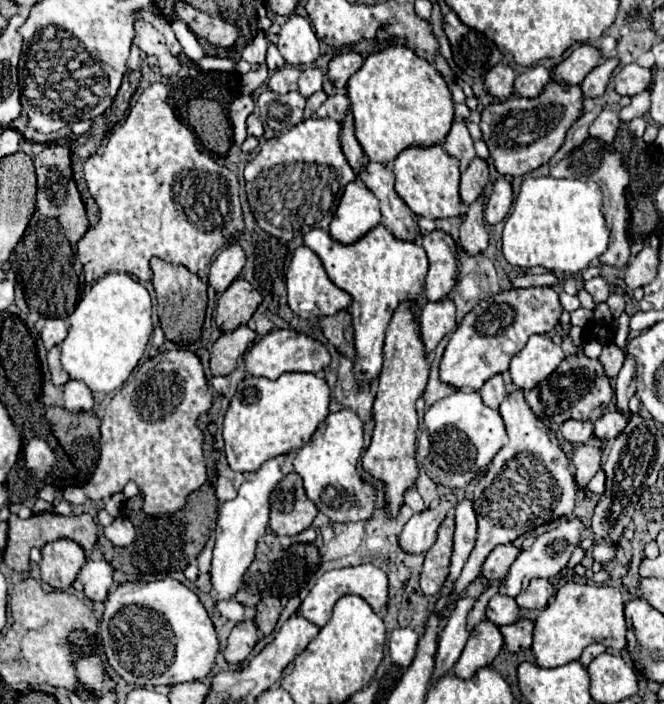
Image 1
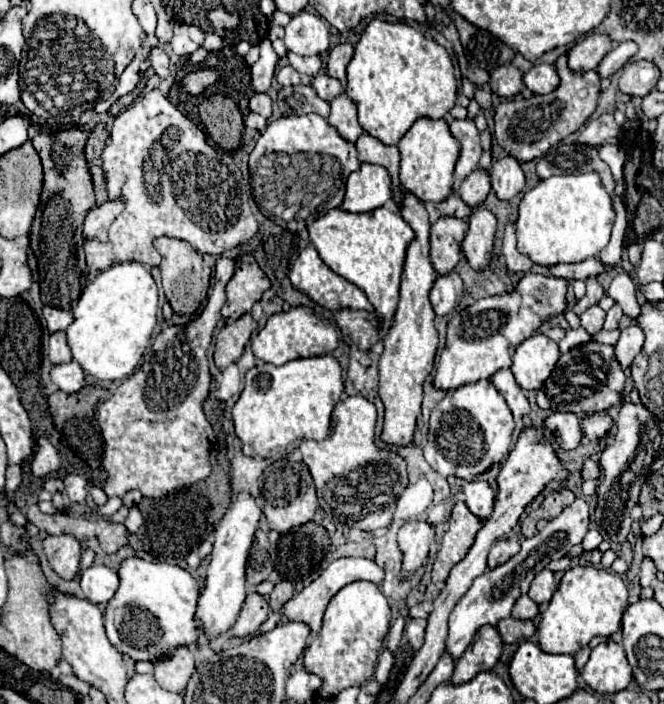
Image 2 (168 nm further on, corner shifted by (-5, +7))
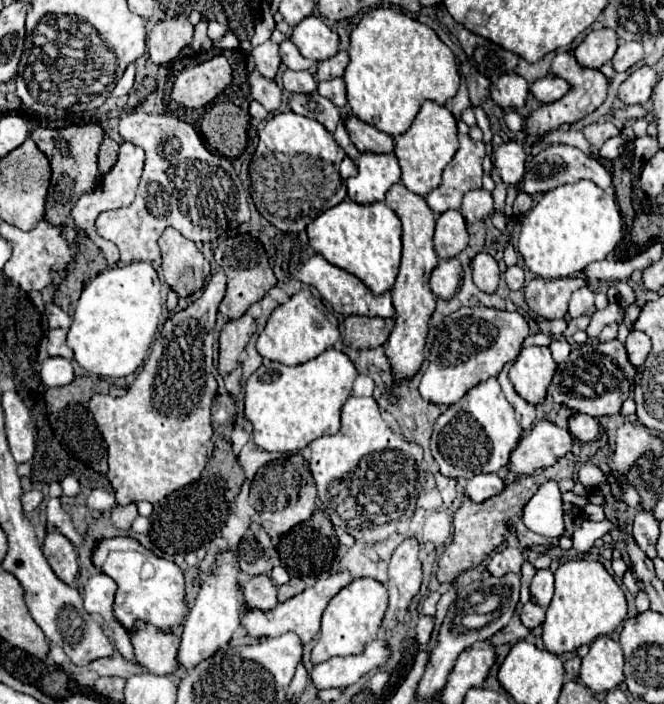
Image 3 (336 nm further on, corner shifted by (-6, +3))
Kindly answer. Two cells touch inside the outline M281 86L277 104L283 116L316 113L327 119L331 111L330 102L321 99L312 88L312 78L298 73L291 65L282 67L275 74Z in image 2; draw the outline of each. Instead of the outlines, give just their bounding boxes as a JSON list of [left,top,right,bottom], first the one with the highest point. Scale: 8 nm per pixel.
[[275,65,312,88],[277,85,331,119]]

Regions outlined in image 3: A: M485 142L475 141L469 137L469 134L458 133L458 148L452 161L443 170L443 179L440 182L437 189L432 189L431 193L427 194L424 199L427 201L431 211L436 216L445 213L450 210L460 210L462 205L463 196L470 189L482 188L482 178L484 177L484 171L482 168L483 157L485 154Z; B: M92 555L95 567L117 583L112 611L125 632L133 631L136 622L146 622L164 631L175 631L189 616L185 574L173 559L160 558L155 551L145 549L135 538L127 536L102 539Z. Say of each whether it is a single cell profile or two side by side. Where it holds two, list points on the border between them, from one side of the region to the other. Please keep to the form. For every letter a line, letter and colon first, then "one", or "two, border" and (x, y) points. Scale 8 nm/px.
A: one
B: one

